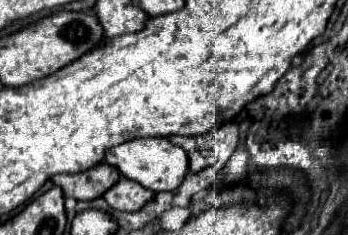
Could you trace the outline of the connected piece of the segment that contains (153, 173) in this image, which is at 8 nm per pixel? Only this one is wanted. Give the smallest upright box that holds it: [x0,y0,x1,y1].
[105,138,189,192]

